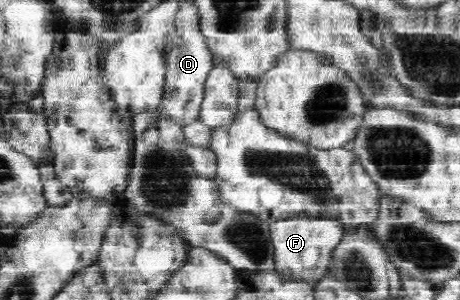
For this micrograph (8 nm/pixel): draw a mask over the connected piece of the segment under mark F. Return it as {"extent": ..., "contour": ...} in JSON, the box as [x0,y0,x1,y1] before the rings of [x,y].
{"extent":[271,215,345,282],"contour":[[[293,215],[271,223],[271,240],[274,244],[276,272],[285,279],[316,282],[323,278],[329,266],[331,250],[337,246],[345,232],[345,226],[336,218]]]}

